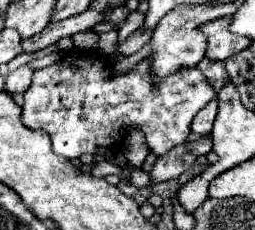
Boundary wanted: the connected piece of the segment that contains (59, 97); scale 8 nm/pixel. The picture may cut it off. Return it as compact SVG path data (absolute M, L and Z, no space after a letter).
M85 52L84 62L81 53L76 56L69 53L55 63L52 72L37 70L33 74L33 82L25 92L21 120L31 130L45 130L51 136L53 152L69 160L81 154L93 154L99 148L115 146L131 126L147 136L151 152L163 156L173 146L187 140L193 116L215 96L217 92L205 82L197 68L151 84L147 58L137 68L121 74L115 72L111 60L101 53Z

